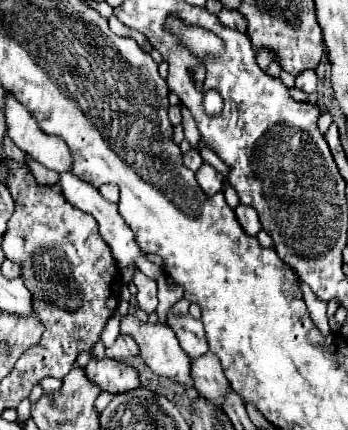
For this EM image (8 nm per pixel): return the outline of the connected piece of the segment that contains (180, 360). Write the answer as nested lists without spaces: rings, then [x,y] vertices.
[[[126,314],[120,320],[120,332],[130,334],[136,340],[142,360],[152,368],[152,372],[186,386],[194,386],[190,380],[190,358],[182,352],[170,328],[164,324],[140,322],[134,314]]]

